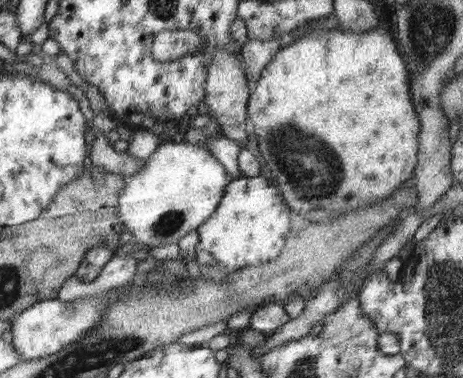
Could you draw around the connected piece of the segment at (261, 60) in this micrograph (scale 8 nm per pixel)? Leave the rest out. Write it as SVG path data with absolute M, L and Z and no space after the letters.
M277 36L270 40L247 40L243 44L240 54L245 67L250 95L257 87L257 80L261 77L263 69L279 51L280 40L281 37Z

